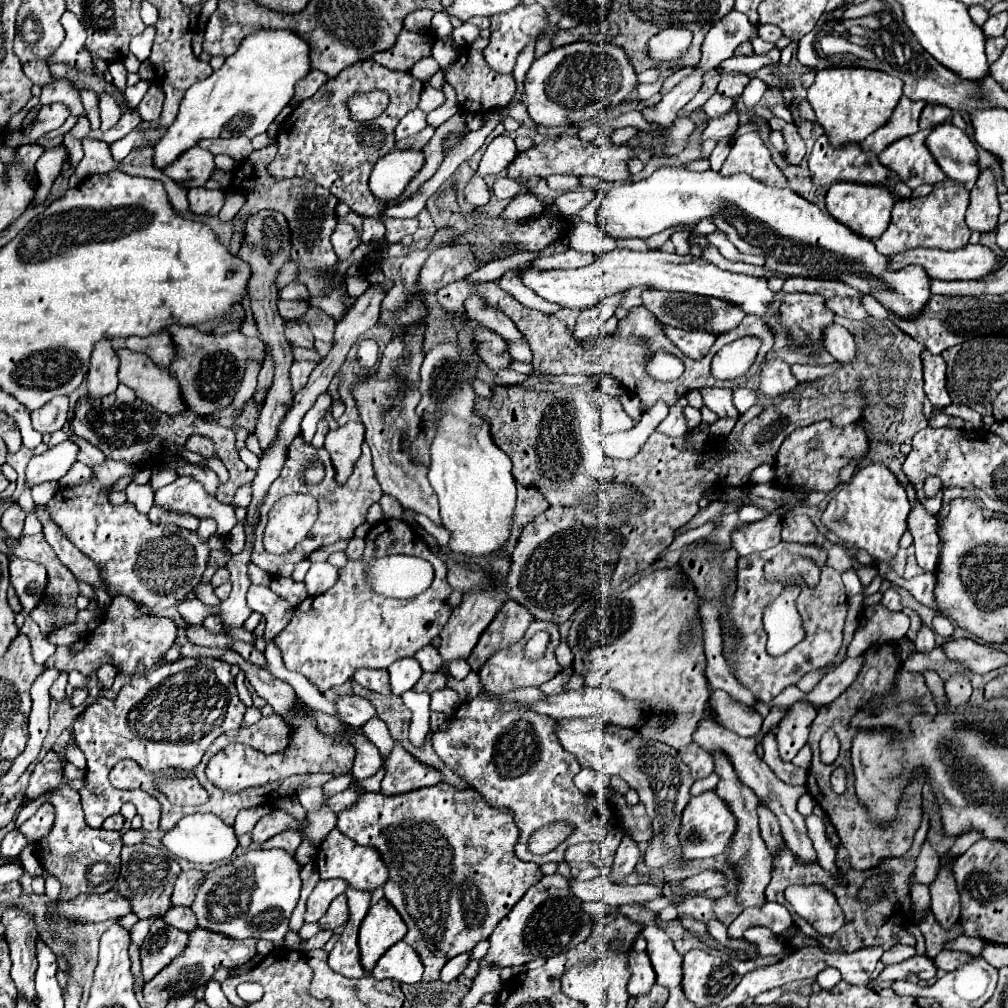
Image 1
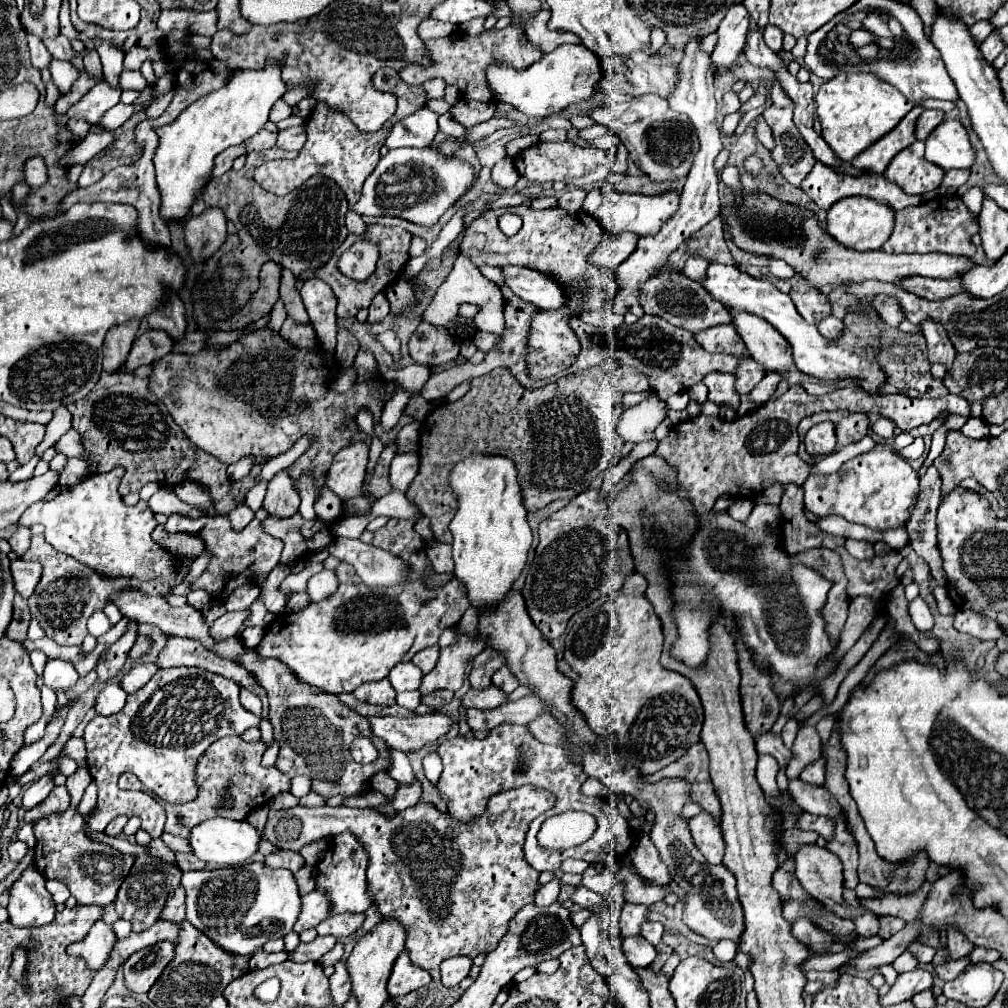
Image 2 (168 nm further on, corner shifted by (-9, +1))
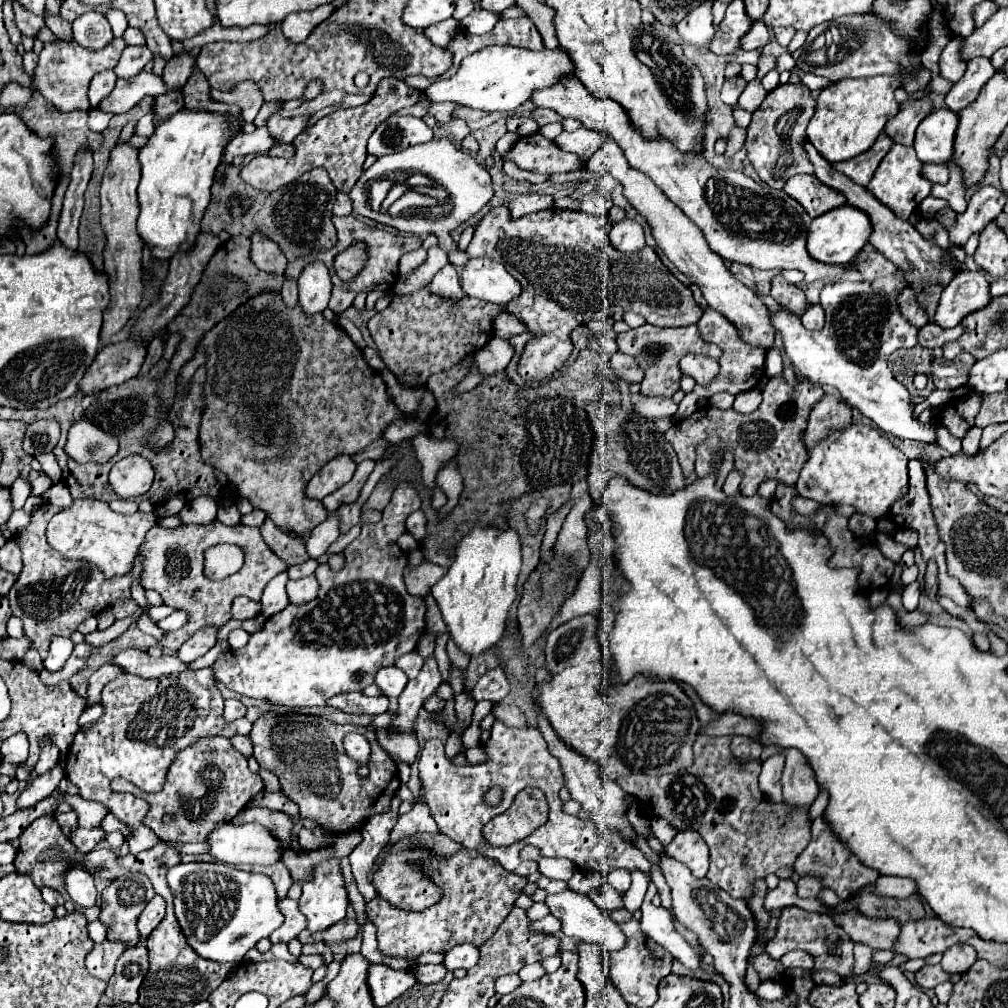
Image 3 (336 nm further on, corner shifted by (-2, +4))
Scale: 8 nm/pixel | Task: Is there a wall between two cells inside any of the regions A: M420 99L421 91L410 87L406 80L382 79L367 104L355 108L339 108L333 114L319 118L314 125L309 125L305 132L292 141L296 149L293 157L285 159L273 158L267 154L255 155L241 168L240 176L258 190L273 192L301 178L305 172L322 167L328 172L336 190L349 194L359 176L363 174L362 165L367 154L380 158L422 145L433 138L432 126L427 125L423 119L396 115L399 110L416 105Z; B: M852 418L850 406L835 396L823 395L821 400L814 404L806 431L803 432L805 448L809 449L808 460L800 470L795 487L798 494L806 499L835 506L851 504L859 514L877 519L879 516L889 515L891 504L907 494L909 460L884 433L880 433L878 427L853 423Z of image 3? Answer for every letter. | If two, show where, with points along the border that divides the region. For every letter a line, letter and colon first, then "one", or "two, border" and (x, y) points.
A: two, border (395, 114), (387, 117), (369, 135), (365, 147), (367, 153)
B: two, border (853, 423), (839, 429), (832, 429), (809, 449)

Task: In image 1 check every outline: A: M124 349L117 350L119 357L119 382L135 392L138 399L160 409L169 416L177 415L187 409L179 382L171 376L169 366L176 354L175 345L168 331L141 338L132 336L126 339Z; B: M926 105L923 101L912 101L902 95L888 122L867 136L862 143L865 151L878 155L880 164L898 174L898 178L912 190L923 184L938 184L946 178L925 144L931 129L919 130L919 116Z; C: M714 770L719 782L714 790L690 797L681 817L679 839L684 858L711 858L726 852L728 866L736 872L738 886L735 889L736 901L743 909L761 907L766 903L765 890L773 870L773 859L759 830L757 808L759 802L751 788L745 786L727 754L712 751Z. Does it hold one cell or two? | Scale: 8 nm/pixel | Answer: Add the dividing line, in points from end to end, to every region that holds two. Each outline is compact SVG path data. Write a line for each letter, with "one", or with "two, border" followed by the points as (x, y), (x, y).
A: two, border (126, 347), (133, 351), (143, 352), (157, 365), (168, 368)
B: two, border (919, 130), (896, 139), (879, 155)
C: two, border (714, 790), (729, 807), (731, 814), (735, 818), (735, 829), (731, 834), (727, 849)

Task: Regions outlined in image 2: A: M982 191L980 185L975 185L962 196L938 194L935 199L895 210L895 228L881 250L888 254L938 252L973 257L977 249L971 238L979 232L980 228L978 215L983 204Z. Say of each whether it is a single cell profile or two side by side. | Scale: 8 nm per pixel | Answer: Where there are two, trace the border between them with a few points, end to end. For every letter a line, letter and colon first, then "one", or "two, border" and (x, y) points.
A: two, border (961, 196), (962, 202), (977, 219)

